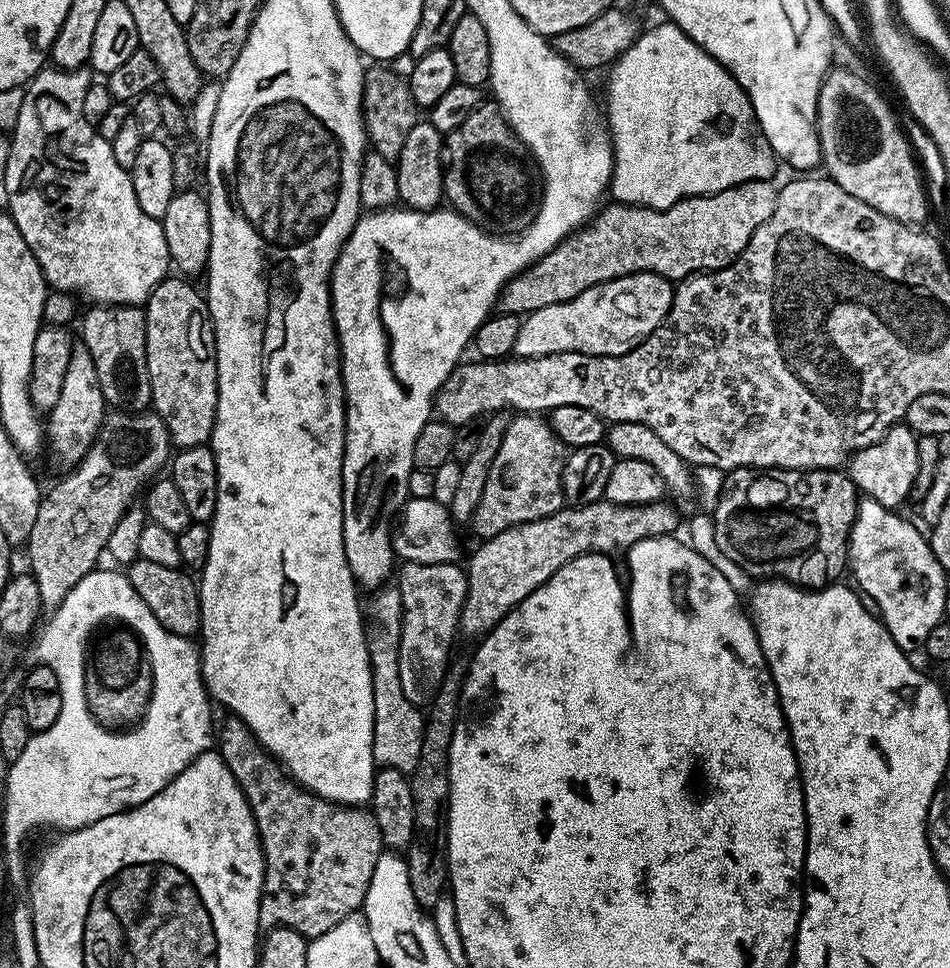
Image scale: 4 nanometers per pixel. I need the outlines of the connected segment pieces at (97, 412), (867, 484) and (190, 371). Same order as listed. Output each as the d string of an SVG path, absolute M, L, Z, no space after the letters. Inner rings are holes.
M82 342L77 343L70 354L70 366L66 366L66 378L62 378L62 394L58 394L58 402L50 409L46 416L46 452L52 455L52 460L60 470L71 470L90 450L96 440L106 415L106 401L102 394L102 386L98 386L98 370L94 370L94 358L90 358L90 350Z
M904 422L896 424L877 444L853 452L846 471L867 499L876 500L882 506L893 510L899 509L899 504L911 497L914 474L918 474L917 434Z
M184 278L164 280L153 287L144 308L146 318L146 366L150 370L152 391L151 411L160 415L168 436L177 449L208 444L216 425L218 410L218 366L216 365L216 335L208 313L208 301Z

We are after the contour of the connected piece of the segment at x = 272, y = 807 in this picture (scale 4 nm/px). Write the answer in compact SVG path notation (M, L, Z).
M228 718L221 728L219 725L218 751L250 806L264 849L264 885L258 910L261 929L289 928L313 938L333 930L347 915L361 911L374 866L382 855L380 830L371 811L351 804L335 804L297 784L238 719Z

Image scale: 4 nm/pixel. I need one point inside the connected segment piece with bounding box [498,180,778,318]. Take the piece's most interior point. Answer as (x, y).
(700, 233)

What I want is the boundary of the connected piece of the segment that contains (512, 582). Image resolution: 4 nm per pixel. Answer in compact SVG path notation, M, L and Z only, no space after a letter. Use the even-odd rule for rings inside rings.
M606 499L598 503L565 506L546 518L536 519L534 522L520 523L516 527L504 530L501 534L489 536L480 542L469 564L466 564L467 590L466 602L462 606L459 631L468 636L483 638L495 628L502 617L511 608L516 608L526 597L548 581L554 573L561 569L568 561L590 552L615 553L616 548L627 550L638 541L648 537L673 535L680 522L677 510L669 501L639 504L638 506L622 506L610 503Z

